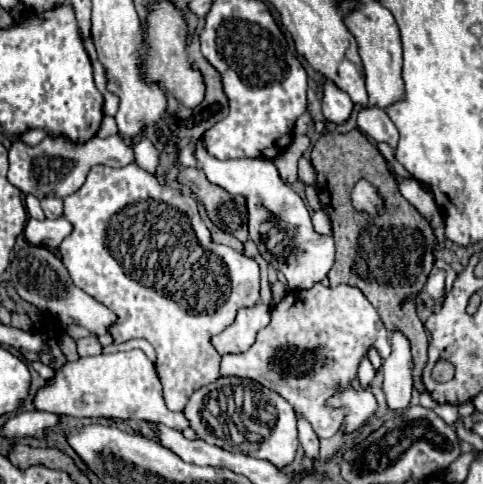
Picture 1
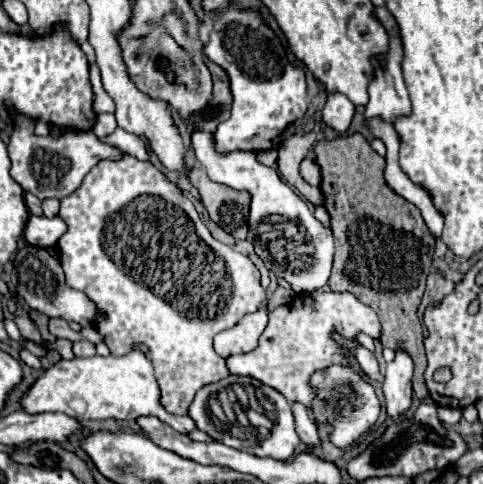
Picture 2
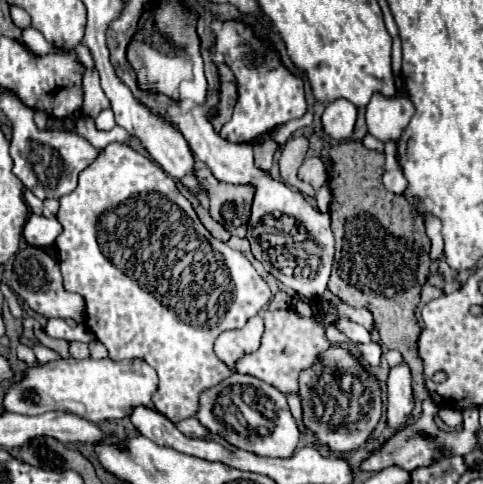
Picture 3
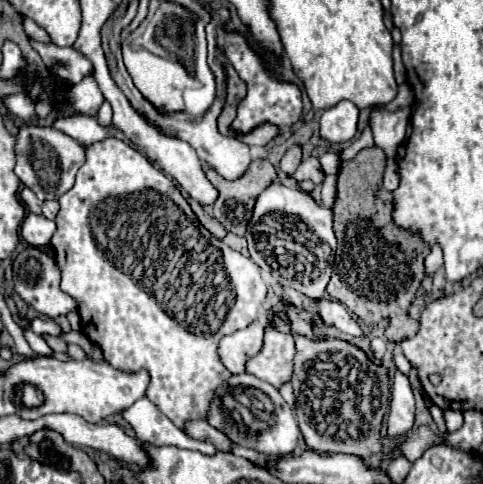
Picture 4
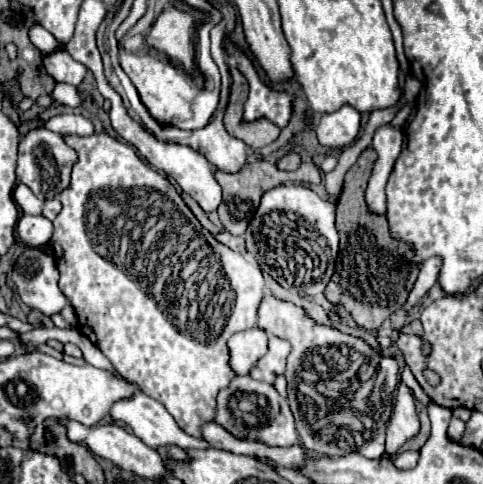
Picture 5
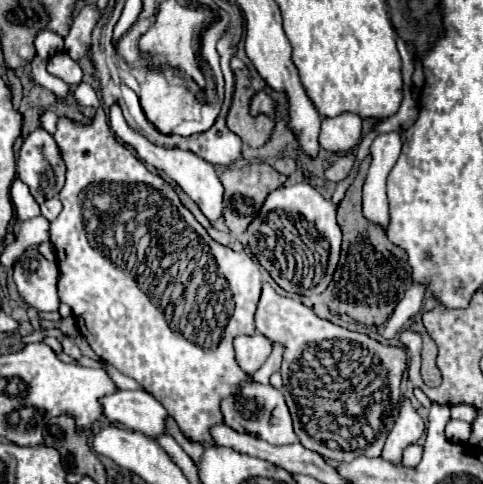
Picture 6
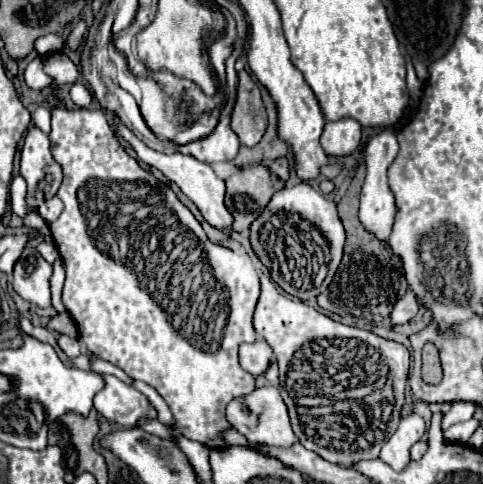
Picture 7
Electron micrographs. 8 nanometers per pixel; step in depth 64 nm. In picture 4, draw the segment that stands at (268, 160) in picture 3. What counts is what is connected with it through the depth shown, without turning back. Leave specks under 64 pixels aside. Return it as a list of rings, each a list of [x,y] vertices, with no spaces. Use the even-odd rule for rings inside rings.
[[[262,158],[262,160],[254,160],[250,166],[248,166],[248,172],[244,172],[244,176],[240,176],[240,178],[236,178],[236,180],[224,180],[214,168],[206,168],[206,176],[208,176],[208,180],[218,188],[218,192],[220,192],[220,196],[218,196],[218,200],[216,200],[216,204],[214,204],[214,218],[228,230],[228,232],[232,232],[232,234],[238,234],[238,236],[244,236],[244,232],[246,232],[246,226],[248,226],[248,222],[250,222],[250,218],[252,218],[252,210],[254,210],[254,204],[256,204],[256,196],[260,196],[260,192],[264,190],[264,188],[268,188],[268,184],[272,184],[276,178],[278,178],[278,174],[276,174],[276,168],[266,160],[266,158]]]

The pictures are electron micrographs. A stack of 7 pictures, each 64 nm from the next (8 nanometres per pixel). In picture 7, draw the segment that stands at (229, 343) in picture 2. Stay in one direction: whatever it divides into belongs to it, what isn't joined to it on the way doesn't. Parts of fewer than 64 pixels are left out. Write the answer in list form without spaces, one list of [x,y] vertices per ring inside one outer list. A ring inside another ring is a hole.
[[[256,340],[252,344],[240,346],[240,364],[252,376],[264,374],[270,358],[272,358],[272,348],[264,340]]]

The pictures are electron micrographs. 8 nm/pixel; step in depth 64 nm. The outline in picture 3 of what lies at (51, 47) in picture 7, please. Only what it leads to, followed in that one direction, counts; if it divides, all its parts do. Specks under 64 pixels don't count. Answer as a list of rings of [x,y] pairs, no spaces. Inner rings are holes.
[[[12,6],[12,8],[10,8],[10,12],[12,12],[12,20],[14,20],[14,24],[16,24],[16,26],[20,26],[20,28],[30,28],[30,26],[32,26],[30,16],[28,16],[22,8]]]

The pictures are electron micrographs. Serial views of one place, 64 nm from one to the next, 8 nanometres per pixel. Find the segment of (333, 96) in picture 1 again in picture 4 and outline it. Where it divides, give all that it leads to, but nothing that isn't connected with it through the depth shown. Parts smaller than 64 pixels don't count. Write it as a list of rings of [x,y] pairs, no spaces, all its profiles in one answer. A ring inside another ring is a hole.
[[[342,100],[334,108],[324,110],[320,118],[320,138],[330,144],[344,144],[350,142],[356,134],[358,124],[358,108]]]

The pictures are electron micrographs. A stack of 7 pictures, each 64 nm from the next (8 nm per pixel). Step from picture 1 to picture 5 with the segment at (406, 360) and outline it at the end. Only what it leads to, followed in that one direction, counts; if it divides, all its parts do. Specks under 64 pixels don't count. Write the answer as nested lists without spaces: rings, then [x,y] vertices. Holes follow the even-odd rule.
[[[400,384],[396,390],[396,404],[386,434],[386,454],[394,456],[402,448],[402,444],[418,436],[418,432],[420,420],[414,410],[414,396],[404,384]]]

